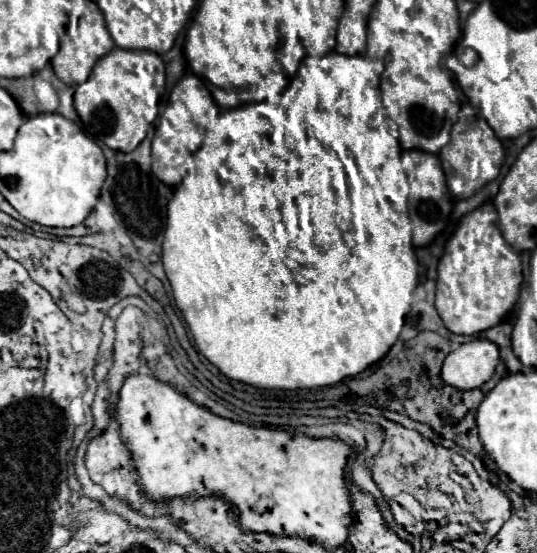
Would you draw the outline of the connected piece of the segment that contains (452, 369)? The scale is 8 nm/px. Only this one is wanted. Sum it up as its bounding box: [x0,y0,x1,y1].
[441,338,497,390]

